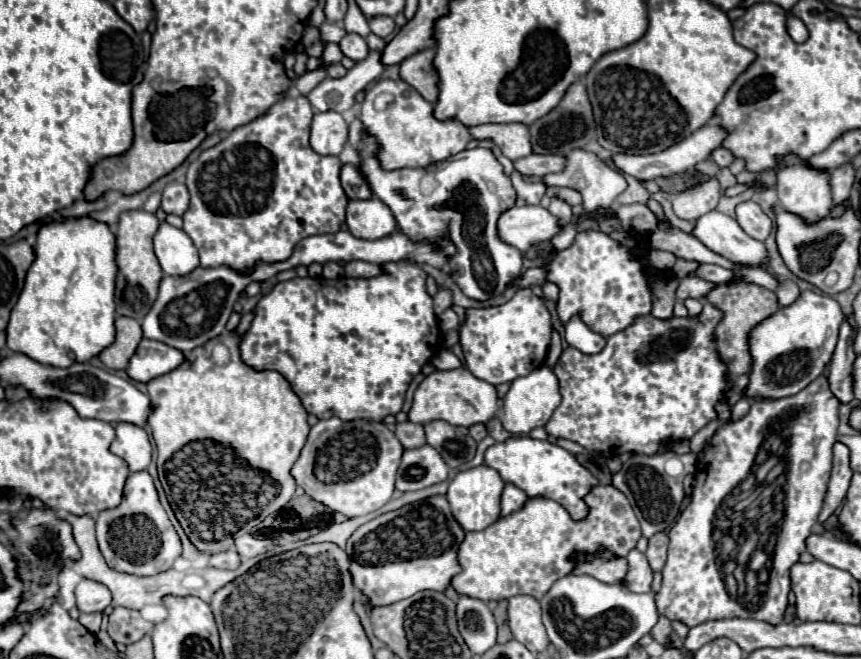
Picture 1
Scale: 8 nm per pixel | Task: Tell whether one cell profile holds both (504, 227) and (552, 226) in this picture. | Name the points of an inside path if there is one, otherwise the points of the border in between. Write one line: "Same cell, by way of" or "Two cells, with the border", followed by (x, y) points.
Same cell, by way of (505, 230)

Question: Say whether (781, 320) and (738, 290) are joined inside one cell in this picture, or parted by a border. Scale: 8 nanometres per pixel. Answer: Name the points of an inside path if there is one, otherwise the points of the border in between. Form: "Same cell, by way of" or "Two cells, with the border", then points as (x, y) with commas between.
Two cells, with the border (749, 374), (749, 368), (752, 368), (752, 356), (749, 354), (748, 343), (749, 332), (761, 320), (776, 313), (781, 306)

